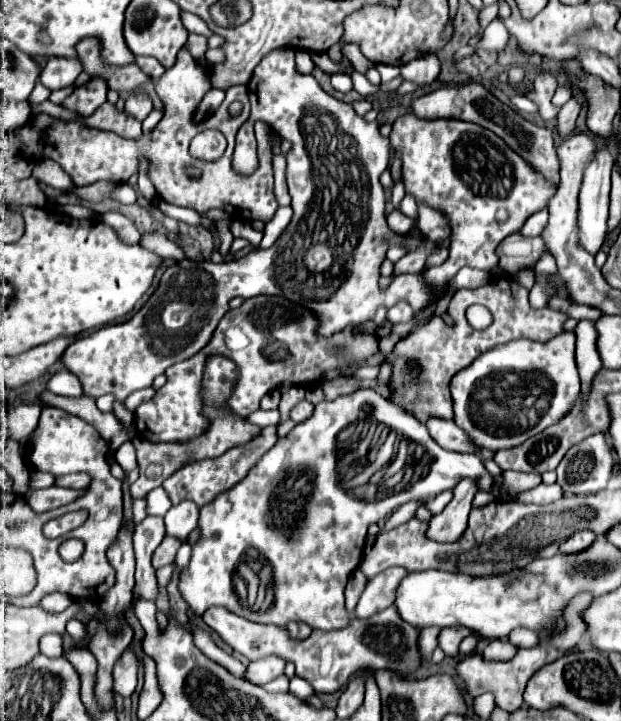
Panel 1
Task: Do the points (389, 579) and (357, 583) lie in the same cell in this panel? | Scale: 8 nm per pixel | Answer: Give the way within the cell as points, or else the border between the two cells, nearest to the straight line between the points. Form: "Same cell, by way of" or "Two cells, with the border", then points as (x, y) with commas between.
Two cells, with the border (354, 616), (356, 606), (369, 581)

